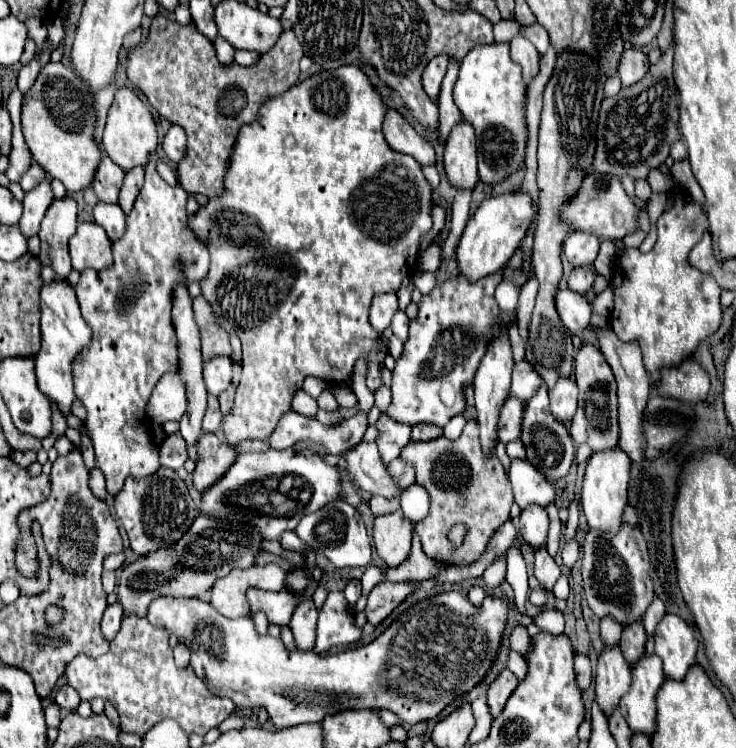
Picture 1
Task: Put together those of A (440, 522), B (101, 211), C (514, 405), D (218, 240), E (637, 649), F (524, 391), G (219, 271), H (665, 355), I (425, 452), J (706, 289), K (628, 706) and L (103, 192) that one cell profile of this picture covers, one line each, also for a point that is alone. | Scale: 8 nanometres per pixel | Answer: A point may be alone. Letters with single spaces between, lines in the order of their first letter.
A I
B
C
D G
E
F
H J
K
L

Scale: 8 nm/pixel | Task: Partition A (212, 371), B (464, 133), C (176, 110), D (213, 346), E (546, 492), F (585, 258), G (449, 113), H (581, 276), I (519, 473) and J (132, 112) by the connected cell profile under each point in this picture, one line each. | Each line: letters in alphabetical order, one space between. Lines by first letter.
A
B
C
D
E I
F
G
H
J

